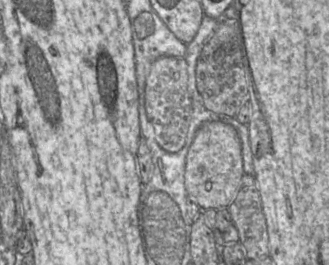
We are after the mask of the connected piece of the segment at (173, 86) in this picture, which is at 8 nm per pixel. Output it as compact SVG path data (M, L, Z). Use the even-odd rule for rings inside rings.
M163 56L151 64L146 78L144 105L158 145L169 153L176 153L182 149L192 112L188 90L188 68L184 58Z

